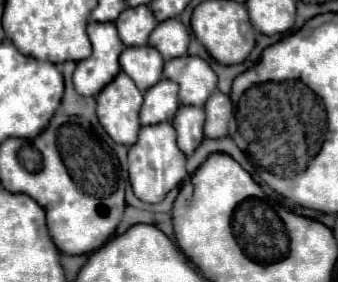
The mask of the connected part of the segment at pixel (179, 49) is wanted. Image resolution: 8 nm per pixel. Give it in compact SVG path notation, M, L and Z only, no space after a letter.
M177 18L165 20L157 24L149 36L149 46L153 46L165 60L185 56L189 46L189 32Z

